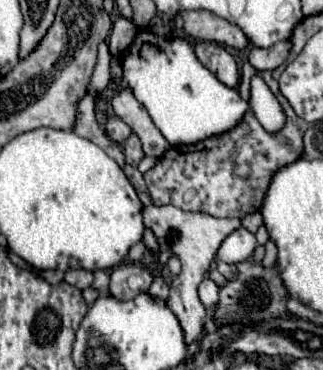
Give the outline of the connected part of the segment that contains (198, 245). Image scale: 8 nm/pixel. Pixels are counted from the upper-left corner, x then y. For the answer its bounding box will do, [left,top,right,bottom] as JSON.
[142,204,242,344]

